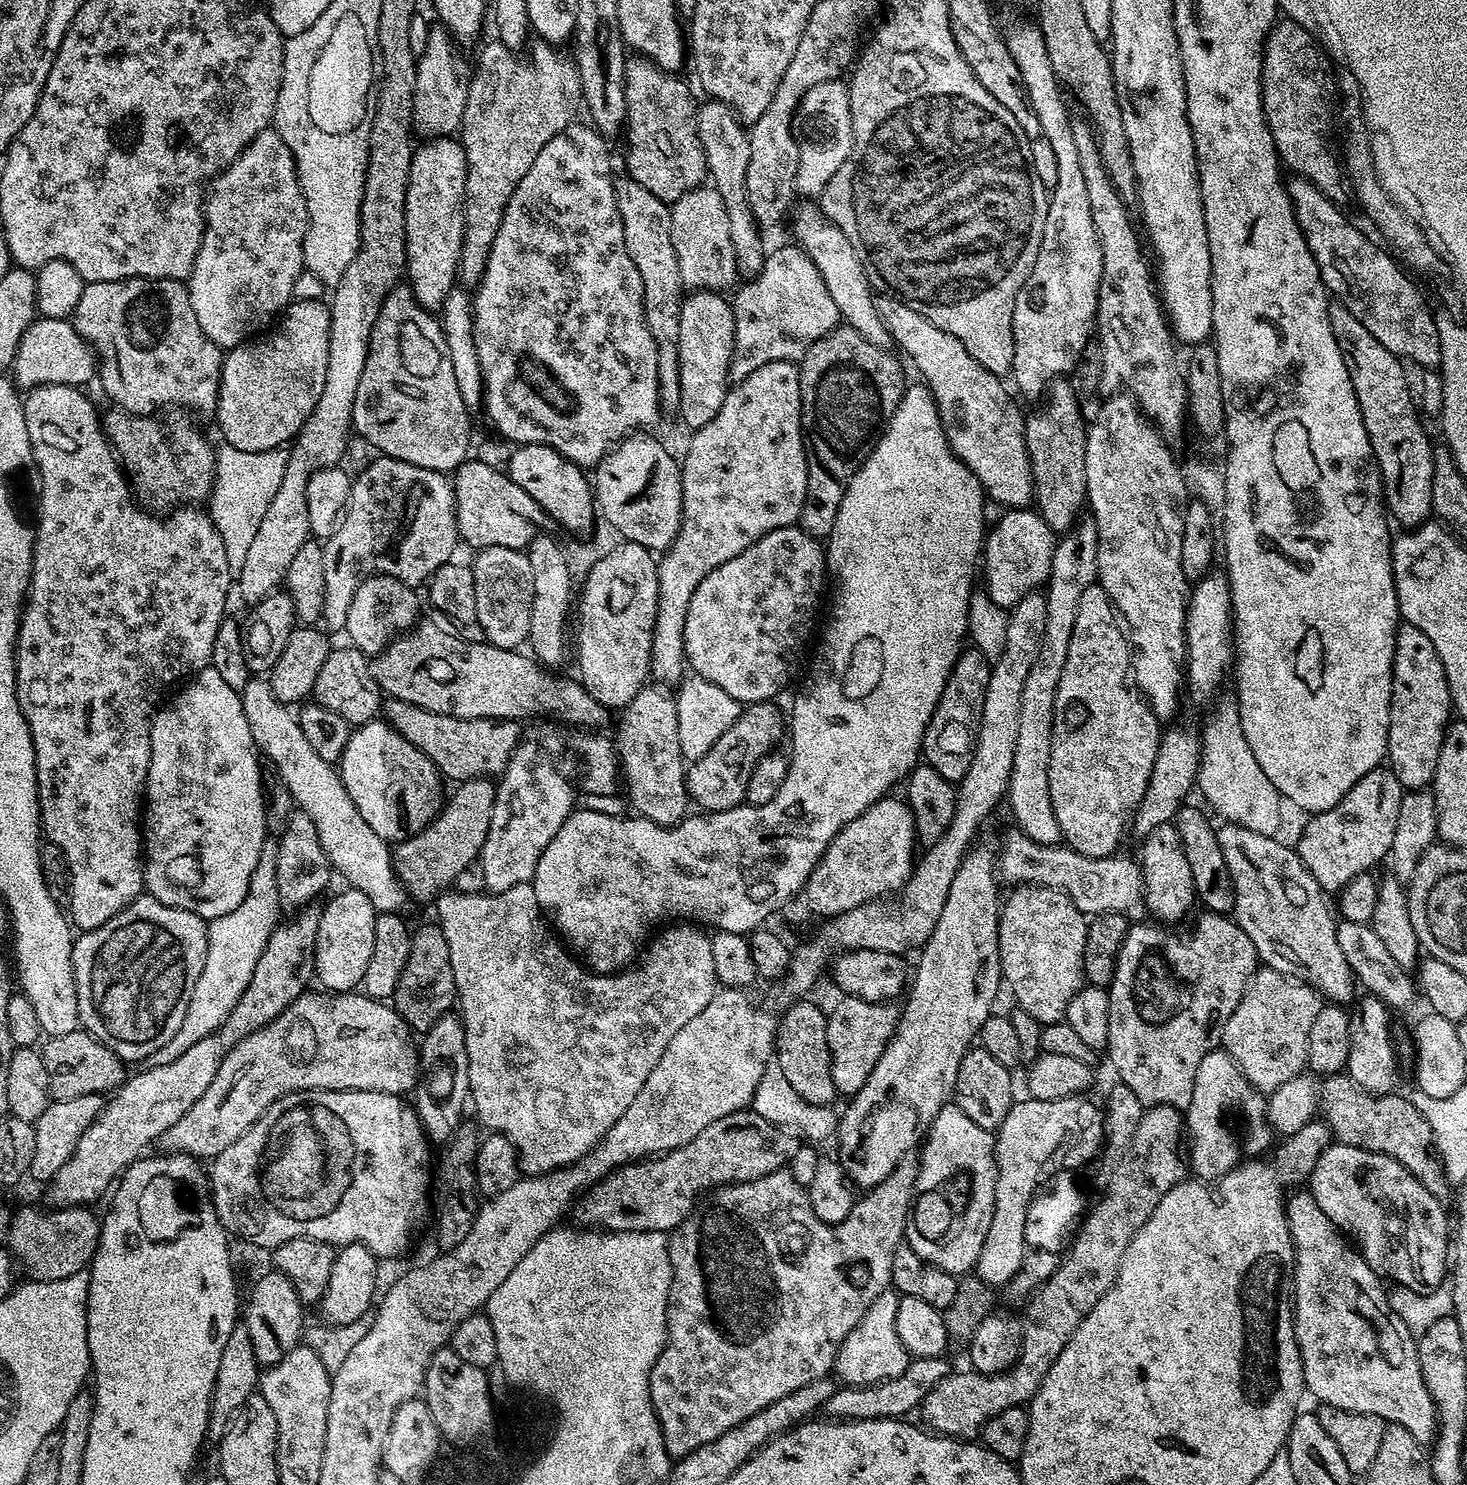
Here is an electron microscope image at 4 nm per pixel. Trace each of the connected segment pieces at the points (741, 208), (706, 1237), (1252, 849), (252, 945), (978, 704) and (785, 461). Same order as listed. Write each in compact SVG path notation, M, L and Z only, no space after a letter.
M711 98L705 99L699 105L696 121L698 122L698 138L706 154L711 187L715 188L722 202L726 202L726 210L730 218L730 242L734 242L739 271L755 274L763 266L766 252L765 249L760 249L762 232L756 226L756 219L746 194L746 166L750 166L749 129L745 127L730 105Z
M915 1151L902 1154L898 1158L898 1166L882 1178L872 1188L863 1193L864 1196L855 1201L852 1213L840 1224L823 1224L810 1206L805 1185L792 1177L791 1172L781 1170L771 1172L757 1180L747 1180L741 1184L725 1184L715 1189L707 1197L708 1200L699 1210L693 1211L688 1219L683 1220L671 1233L668 1242L668 1257L672 1263L672 1298L668 1309L668 1339L666 1347L656 1359L650 1374L650 1398L654 1401L656 1416L660 1419L660 1429L665 1449L672 1458L681 1458L698 1450L706 1443L714 1442L732 1427L746 1422L752 1415L766 1410L771 1403L778 1402L788 1394L814 1382L815 1379L827 1377L833 1371L836 1354L842 1342L854 1331L866 1310L878 1294L889 1291L892 1283L891 1267L894 1254L906 1236L908 1214L912 1211L912 1201L916 1195L920 1158Z
M1227 822L1216 828L1216 837L1232 875L1236 895L1234 919L1246 938L1254 942L1257 957L1283 976L1309 984L1325 1001L1351 1005L1354 977L1338 946L1333 909L1328 909L1324 889L1318 886L1314 874L1306 870L1295 847L1287 848L1279 844L1279 839Z
M265 846L258 858L258 866L254 866L254 874L250 874L246 898L242 898L242 902L238 902L238 906L234 906L230 914L222 914L208 924L206 962L202 966L202 974L198 974L198 982L194 982L186 1018L182 1018L178 1034L174 1034L174 1038L170 1038L166 1046L162 1046L151 1056L153 1065L174 1062L178 1054L190 1050L190 1046L218 1031L227 1022L234 1006L238 1006L238 998L242 998L246 986L250 986L250 978L254 978L254 966L258 966L258 958L262 958L266 942L270 942L270 934L281 920L276 849Z
M974 646L965 647L954 662L950 678L942 690L942 698L938 698L934 714L924 732L922 745L923 759L938 770L942 778L959 782L966 770L970 770L982 722L982 702L986 702L986 686L990 686L991 673L992 664Z
M779 360L778 362L770 362L766 366L758 366L758 370L754 370L745 380L733 383L729 387L726 398L722 402L722 410L718 410L718 414L714 414L714 418L710 418L710 422L706 422L706 426L695 429L691 436L692 441L688 444L688 453L682 456L682 522L674 542L658 560L658 614L654 626L650 676L655 683L669 686L679 685L686 676L686 657L684 655L686 614L690 610L690 598L694 598L694 590L698 590L702 578L706 578L706 574L710 574L710 570L718 570L718 566L722 566L722 562L730 562L730 558L738 558L738 554L742 554L742 550L754 546L754 542L758 542L766 534L779 528L793 527L802 514L808 489L808 454L804 425L800 423L799 367L790 360Z

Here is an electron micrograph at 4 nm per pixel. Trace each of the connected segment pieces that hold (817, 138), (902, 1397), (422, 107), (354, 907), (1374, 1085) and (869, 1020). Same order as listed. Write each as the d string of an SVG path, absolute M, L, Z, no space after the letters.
M843 79L818 82L818 86L810 86L800 100L800 106L794 116L796 145L800 151L798 174L796 175L796 191L804 198L816 198L826 190L830 178L838 174L838 166L846 162L852 149L852 115L850 114L850 94L848 85Z
M944 1356L909 1359L906 1370L898 1378L890 1378L876 1385L842 1386L830 1396L822 1407L830 1420L898 1420L915 1413L923 1404L926 1394L938 1386L950 1371Z
M429 27L426 50L417 57L414 78L412 130L417 137L452 136L460 127L462 114L466 110L468 84L466 76L460 73L460 60L456 57L456 51L458 51L457 45L448 35L447 28Z
M345 887L344 892L340 892L332 901L327 905L326 903L320 910L320 921L318 922L318 934L316 935L316 941L314 942L314 976L318 981L320 979L319 987L327 990L333 994L339 994L342 992L351 992L359 989L364 983L364 975L366 974L366 966L370 966L370 958L374 954L374 922L377 918L376 907L370 902L370 898L366 898L366 894L362 894L362 890L357 888Z
M1371 994L1362 996L1360 1005L1358 1000L1350 1012L1350 1054L1346 1075L1363 1092L1369 1092L1372 1096L1386 1096L1395 1089L1392 1087L1396 1084L1396 1048L1392 1045L1391 1032L1393 1013L1379 997Z
M845 995L833 1006L832 1012L827 1013L828 1025L826 1026L826 1042L830 1046L830 1074L834 1078L834 1086L841 1097L851 1098L856 1095L858 1090L870 1078L878 1058L886 1050L886 1046L892 1040L896 1032L896 1023L900 1020L901 1009L895 1003L878 1001L863 1001L862 998Z

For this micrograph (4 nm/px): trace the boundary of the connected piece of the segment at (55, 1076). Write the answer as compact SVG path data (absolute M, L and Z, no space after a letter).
M83 1030L45 1039L42 1055L46 1066L48 1094L52 1100L82 1098L82 1094L108 1094L119 1088L126 1079L126 1064L118 1053Z

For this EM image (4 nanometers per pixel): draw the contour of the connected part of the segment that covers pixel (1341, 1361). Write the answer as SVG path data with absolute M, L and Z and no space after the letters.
M1311 1191L1296 1192L1287 1197L1286 1211L1288 1214L1288 1225L1290 1226L1290 1234L1292 1235L1292 1244L1296 1247L1296 1275L1294 1277L1294 1319L1296 1321L1296 1341L1298 1342L1298 1350L1302 1358L1302 1370L1304 1371L1304 1386L1309 1397L1313 1396L1316 1402L1320 1404L1329 1404L1330 1406L1338 1406L1338 1410L1354 1410L1358 1414L1374 1414L1378 1418L1382 1418L1388 1424L1397 1424L1398 1426L1406 1426L1406 1430L1410 1430L1410 1434L1414 1434L1414 1438L1418 1438L1418 1442L1425 1446L1433 1443L1438 1427L1438 1413L1436 1411L1436 1401L1430 1398L1430 1394L1424 1385L1422 1378L1422 1370L1418 1366L1418 1354L1416 1353L1417 1337L1407 1329L1406 1323L1402 1319L1393 1315L1389 1304L1389 1293L1384 1290L1378 1279L1376 1272L1370 1270L1370 1266L1362 1257L1359 1251L1342 1235L1340 1229L1334 1226L1334 1222L1330 1222L1330 1218L1326 1218L1326 1214L1322 1214L1322 1206L1318 1206L1318 1202L1313 1198Z

